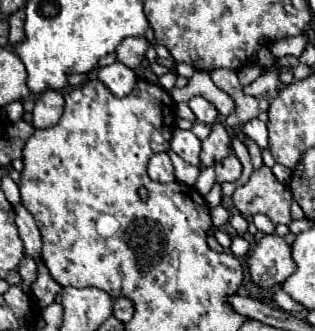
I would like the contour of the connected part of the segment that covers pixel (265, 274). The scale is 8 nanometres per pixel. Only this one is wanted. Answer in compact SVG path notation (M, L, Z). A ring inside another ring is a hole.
M265 235L247 257L251 281L263 289L281 285L297 267L291 259L291 247L279 235Z

